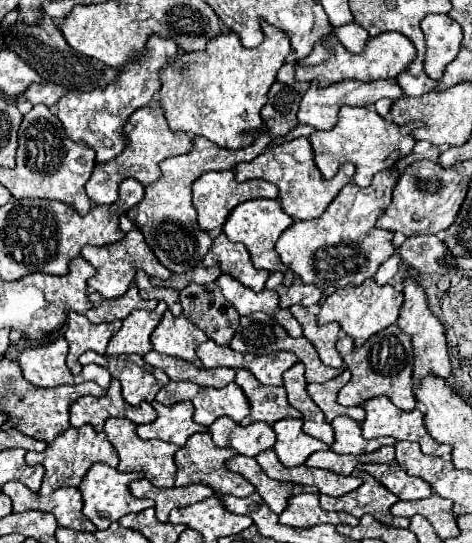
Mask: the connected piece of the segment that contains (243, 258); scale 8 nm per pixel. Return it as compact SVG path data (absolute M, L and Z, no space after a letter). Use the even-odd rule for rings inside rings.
M221 233L217 239L213 239L209 253L219 263L223 275L231 275L233 279L237 279L239 283L253 291L263 291L269 271L255 269L247 249L241 243L231 243L225 237L225 233Z

